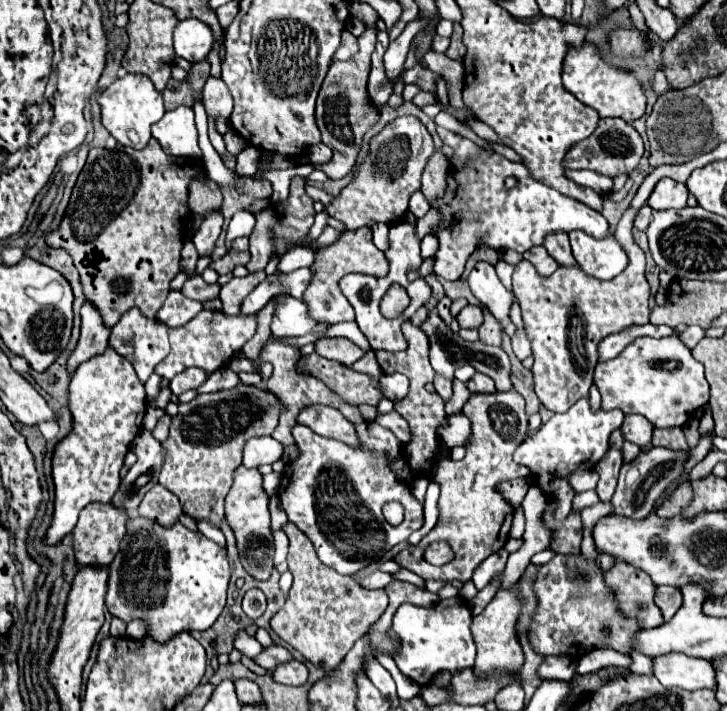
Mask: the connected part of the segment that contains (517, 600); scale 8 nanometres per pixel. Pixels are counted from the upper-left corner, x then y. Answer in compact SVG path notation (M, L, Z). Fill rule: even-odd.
M519 582L513 584L513 588L501 588L495 598L485 606L485 610L473 618L471 632L477 650L477 660L475 660L475 670L477 676L487 676L493 670L511 670L517 672L523 666L523 648L517 638L517 620L519 612L523 608L521 594L519 594Z

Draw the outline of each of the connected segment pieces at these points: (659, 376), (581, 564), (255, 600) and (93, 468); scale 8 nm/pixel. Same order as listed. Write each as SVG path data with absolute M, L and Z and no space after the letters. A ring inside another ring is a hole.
M677 334L667 338L641 336L627 344L619 356L597 364L595 384L605 410L619 408L625 414L643 414L655 428L683 426L709 400L709 384L703 370L703 364L693 358ZM655 362L665 362L665 370L657 368Z
M557 554L551 562L543 564L535 580L535 594L539 606L533 616L529 638L535 652L543 656L567 654L573 660L579 660L603 640L601 630L605 626L611 630L607 644L613 650L627 654L629 638L639 630L635 620L625 620L621 616L613 594L603 584L603 572L599 566L587 562L583 556Z
M253 588L253 590L247 590L245 596L243 596L243 612L255 620L259 618L267 608L267 600L265 600L265 594L259 590L259 588Z
M107 348L101 356L79 364L69 384L69 410L73 414L73 430L61 440L53 456L53 482L55 482L55 514L47 530L47 544L65 538L77 524L79 512L89 502L109 502L117 492L125 454L137 432L143 428L147 398L141 380L133 372L133 364Z

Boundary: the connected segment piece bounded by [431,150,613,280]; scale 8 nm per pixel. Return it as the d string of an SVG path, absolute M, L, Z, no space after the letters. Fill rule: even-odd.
M483 150L481 156L467 162L463 170L449 170L447 182L449 186L445 198L439 198L433 204L441 212L443 220L431 230L439 238L439 250L433 256L433 272L447 280L457 280L463 274L465 262L473 254L479 240L495 250L511 248L523 254L529 248L543 244L543 238L555 230L583 230L597 240L613 236L611 226L601 212L533 180L523 164L511 162L495 152L489 156L487 150ZM507 176L515 176L519 180L511 190L505 190L503 186Z

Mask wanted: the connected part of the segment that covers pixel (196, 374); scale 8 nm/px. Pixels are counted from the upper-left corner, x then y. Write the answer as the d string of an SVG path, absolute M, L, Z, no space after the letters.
M193 366L193 368L187 368L185 372L177 374L177 376L171 380L169 388L173 390L175 396L179 396L181 392L185 392L185 390L189 390L189 388L201 386L207 378L209 378L209 374L207 374L203 368L195 368L195 366Z

